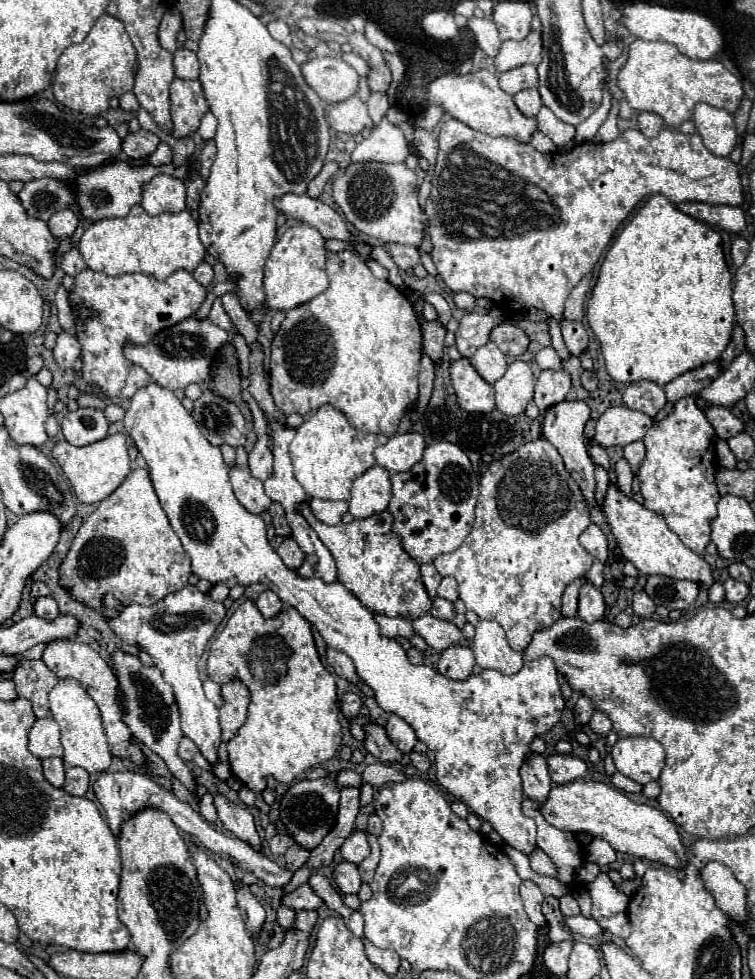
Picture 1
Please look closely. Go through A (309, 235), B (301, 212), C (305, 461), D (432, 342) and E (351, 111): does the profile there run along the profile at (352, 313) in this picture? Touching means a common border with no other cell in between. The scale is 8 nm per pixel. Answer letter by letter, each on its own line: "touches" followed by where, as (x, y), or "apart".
A: touches (318, 293)
B: touches (360, 257)
C: touches (347, 419)
D: touches (422, 338)
E: apart

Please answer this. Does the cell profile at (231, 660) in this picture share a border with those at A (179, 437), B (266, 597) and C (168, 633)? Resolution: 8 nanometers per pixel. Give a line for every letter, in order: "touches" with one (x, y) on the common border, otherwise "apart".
A: touches (300, 614)
B: touches (263, 615)
C: touches (211, 640)

